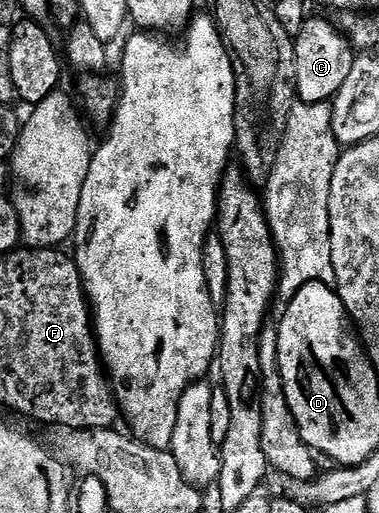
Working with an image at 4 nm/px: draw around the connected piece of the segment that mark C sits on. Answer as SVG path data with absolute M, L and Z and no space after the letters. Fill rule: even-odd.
M310 16L294 39L294 89L301 101L330 102L340 92L340 88L344 88L348 72L352 72L356 50L349 37L339 27L338 30Z

